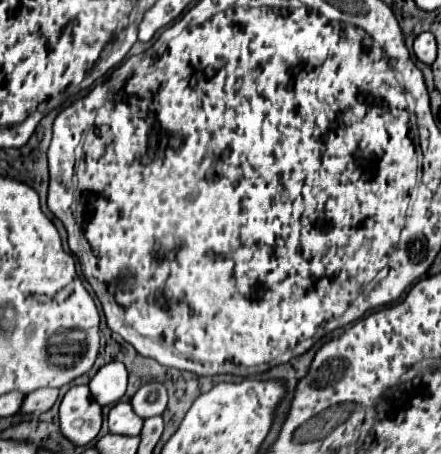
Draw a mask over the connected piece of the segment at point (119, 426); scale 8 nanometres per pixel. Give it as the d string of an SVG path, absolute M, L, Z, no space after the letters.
M117 402L109 410L107 422L109 422L109 432L121 436L137 436L143 426L143 420L131 410L131 404L127 402Z

